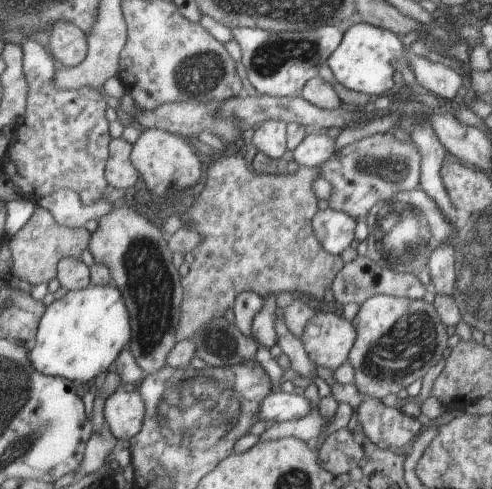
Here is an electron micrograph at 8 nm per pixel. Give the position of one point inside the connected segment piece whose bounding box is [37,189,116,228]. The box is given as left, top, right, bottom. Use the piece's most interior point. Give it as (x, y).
(65, 205)

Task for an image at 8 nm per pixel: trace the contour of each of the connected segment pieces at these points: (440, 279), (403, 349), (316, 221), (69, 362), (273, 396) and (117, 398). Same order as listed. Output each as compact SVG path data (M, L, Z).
M446 242L438 244L434 251L428 253L428 262L425 263L425 267L430 274L435 294L452 297L454 282L457 281L455 245L446 244Z
M376 294L360 306L351 324L356 330L356 341L348 361L355 371L353 384L366 398L380 400L422 380L442 360L449 340L436 308L422 299Z
M327 207L319 210L312 220L315 238L332 255L340 255L355 239L357 222L346 212Z
M113 284L68 291L45 308L35 343L28 349L30 364L41 374L77 380L92 387L99 374L111 370L111 364L129 343L130 334L130 316L124 297Z
M268 392L259 407L259 418L275 423L287 422L296 418L302 418L312 412L312 402L303 395L283 392Z
M120 388L106 400L104 417L118 443L130 441L142 430L146 406L138 390L128 392Z

